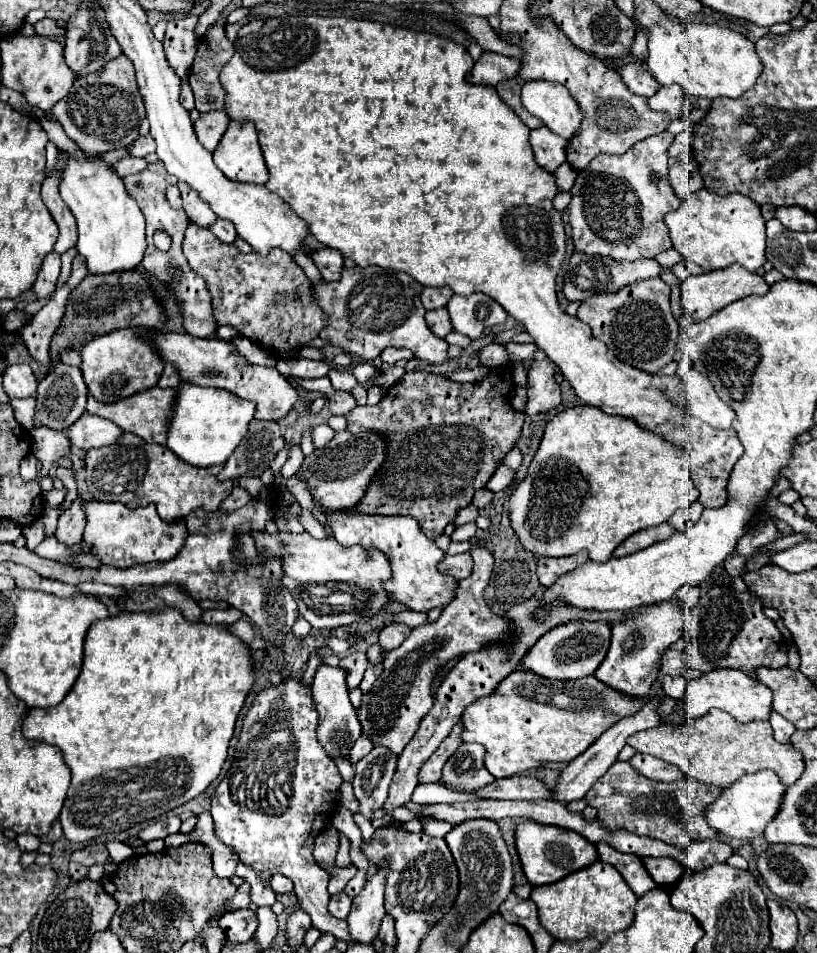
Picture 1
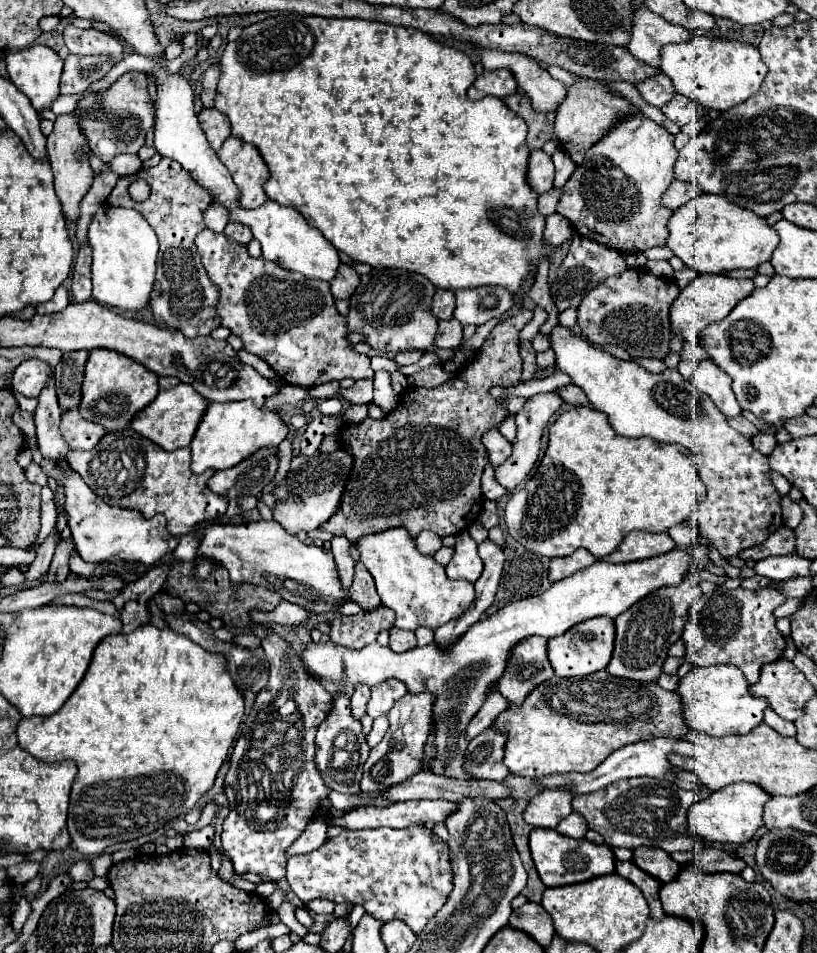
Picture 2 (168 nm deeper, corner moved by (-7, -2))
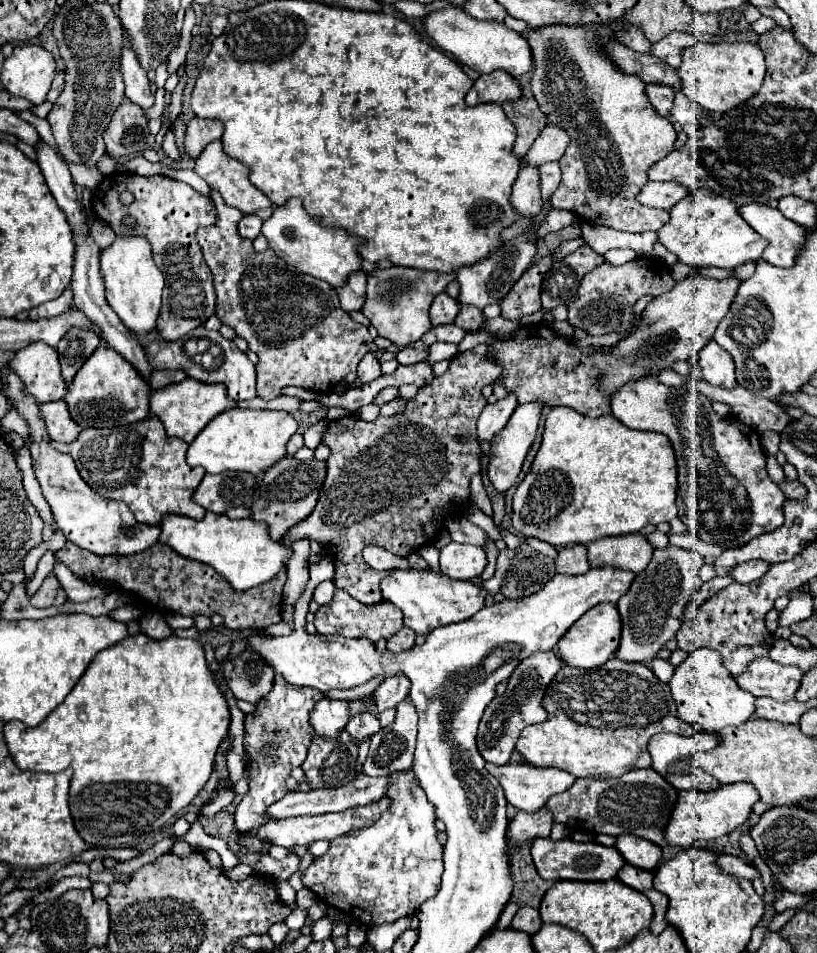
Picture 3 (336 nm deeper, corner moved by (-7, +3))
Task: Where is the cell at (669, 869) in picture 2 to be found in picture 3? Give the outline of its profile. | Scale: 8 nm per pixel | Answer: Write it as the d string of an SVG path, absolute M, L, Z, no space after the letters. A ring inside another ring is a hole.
M630 835L616 837L616 849L622 853L626 863L638 869L652 869L662 855L658 845L640 837L630 837Z

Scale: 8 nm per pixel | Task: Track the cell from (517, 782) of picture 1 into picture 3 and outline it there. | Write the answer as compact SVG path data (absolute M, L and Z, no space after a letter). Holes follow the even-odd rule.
M360 775L354 781L338 787L338 789L316 789L310 793L288 793L282 801L276 801L266 809L266 819L288 819L288 817L300 817L300 815L324 815L334 813L358 805L368 805L372 801L378 801L386 797L386 777L368 777Z

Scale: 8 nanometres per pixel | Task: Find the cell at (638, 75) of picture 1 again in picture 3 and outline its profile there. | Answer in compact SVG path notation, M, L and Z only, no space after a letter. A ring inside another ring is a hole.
M646 85L646 95L654 107L654 111L660 117L666 117L672 109L672 101L674 101L674 93L670 87L662 87L662 85Z

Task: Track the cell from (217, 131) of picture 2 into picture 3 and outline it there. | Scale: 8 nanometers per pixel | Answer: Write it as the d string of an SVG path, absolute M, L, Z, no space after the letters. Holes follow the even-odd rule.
M190 119L186 123L186 135L184 135L184 147L186 147L186 153L188 157L196 159L202 149L220 139L222 137L222 123L220 121L206 121L206 119Z

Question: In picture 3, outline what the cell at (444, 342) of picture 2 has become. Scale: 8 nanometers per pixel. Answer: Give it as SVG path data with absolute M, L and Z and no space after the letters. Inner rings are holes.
M452 323L452 325L438 325L438 327L432 327L432 329L422 337L422 341L424 341L426 345L432 345L432 343L436 343L436 341L460 343L464 335L466 335L466 331L460 329L460 327L456 327L456 325Z

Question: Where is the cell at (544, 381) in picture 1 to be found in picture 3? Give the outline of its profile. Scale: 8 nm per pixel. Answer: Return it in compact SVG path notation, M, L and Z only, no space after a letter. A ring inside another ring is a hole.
M534 403L518 405L516 411L512 413L510 421L506 423L506 427L494 435L494 439L490 443L490 465L488 465L488 473L490 473L490 481L494 483L496 491L504 493L504 491L508 491L516 483L518 473L522 469L522 463L526 459L526 453L528 453L530 445L534 443L538 421L540 421L540 411L542 411L542 405L534 405Z

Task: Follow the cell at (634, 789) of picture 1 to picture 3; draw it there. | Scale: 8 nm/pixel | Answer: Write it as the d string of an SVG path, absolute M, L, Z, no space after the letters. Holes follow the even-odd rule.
M632 769L618 779L576 779L570 789L550 797L546 809L552 813L554 823L574 825L612 837L630 833L666 847L664 827L676 805L676 797L678 791L674 791L674 787L670 787L654 769Z

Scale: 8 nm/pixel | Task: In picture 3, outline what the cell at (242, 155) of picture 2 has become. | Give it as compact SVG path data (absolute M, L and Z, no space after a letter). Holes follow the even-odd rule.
M214 141L214 143L208 143L206 149L200 153L200 157L196 159L196 167L194 171L212 187L216 189L222 199L226 201L228 207L236 207L238 211L242 211L242 215L252 215L256 213L258 209L266 209L270 207L270 199L266 195L262 195L248 179L248 169L246 165L242 165L240 161L234 161L232 157L226 157L222 153L222 143L220 141Z

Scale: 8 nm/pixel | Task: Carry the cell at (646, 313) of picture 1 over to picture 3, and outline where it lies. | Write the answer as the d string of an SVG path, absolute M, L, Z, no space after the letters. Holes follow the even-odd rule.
M634 259L624 265L612 265L604 261L596 269L584 275L580 281L580 287L576 295L568 301L568 321L580 329L584 329L588 335L604 335L612 331L634 331L640 321L634 319L632 307L642 295L662 295L670 291L676 285L676 281L670 277L668 269L644 269L644 259Z

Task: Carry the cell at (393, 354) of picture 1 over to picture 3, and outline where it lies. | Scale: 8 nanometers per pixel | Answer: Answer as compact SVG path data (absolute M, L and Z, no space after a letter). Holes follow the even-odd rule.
M404 347L396 355L400 365L416 365L420 361L426 361L426 357L428 357L426 349L414 349L414 347Z

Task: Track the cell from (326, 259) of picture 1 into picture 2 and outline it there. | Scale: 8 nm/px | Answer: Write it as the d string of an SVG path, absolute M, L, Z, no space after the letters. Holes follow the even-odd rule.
M340 264L334 280L330 282L332 296L334 298L350 298L350 294L358 286L358 282L360 282L360 276L356 274L356 270L348 264Z

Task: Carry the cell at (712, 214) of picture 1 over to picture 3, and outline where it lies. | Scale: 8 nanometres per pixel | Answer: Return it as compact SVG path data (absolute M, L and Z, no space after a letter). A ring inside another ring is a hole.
M708 189L692 191L682 201L678 201L670 209L670 221L658 231L658 241L672 251L682 263L690 267L724 267L734 269L746 261L756 261L762 257L766 249L766 239L760 237L742 217L738 217L738 207L732 201L726 201L724 197L718 197L716 193L710 193Z

